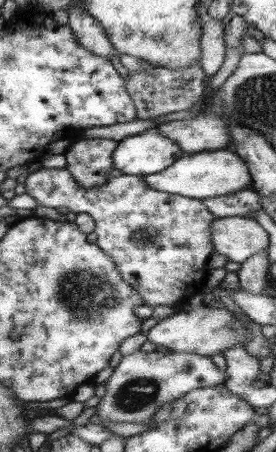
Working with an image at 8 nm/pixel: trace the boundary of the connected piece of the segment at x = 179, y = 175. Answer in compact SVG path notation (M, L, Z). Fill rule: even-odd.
M230 148L184 154L160 173L142 176L142 182L148 188L158 192L196 200L220 197L226 193L234 193L234 191L251 187L251 178L246 164Z

